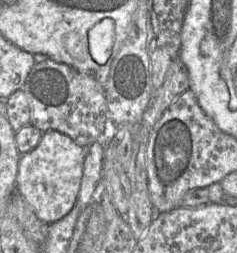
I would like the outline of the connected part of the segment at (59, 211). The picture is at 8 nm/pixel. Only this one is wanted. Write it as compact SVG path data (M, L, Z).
M55 130L42 134L38 145L20 155L16 190L24 197L36 216L50 224L63 218L75 206L80 189L86 148Z

